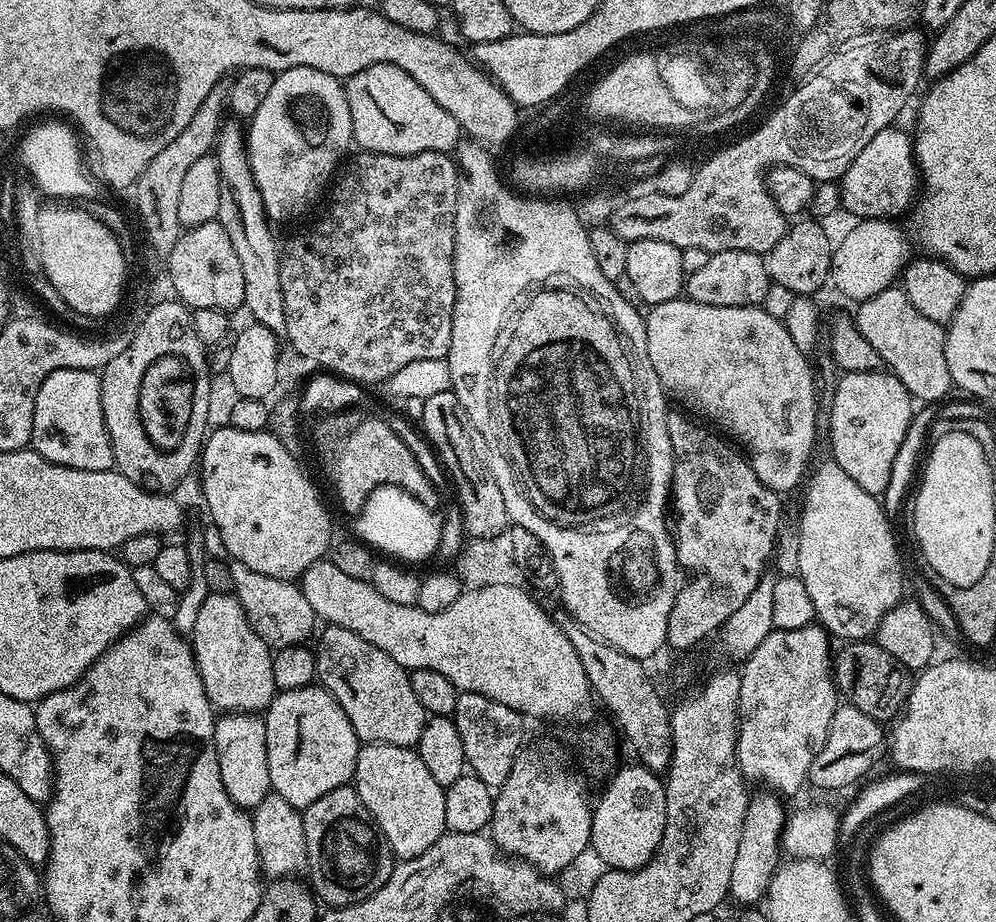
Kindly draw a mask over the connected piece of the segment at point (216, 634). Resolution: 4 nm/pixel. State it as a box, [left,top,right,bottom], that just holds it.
[190,592,278,714]

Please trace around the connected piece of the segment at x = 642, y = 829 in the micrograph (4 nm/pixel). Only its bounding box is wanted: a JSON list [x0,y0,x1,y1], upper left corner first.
[591,762,666,872]

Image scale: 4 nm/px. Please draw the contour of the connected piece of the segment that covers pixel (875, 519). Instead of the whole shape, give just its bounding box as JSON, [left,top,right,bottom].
[796,462,904,641]

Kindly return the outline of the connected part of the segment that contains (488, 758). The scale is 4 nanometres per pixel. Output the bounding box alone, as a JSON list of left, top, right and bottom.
[451,692,525,789]

